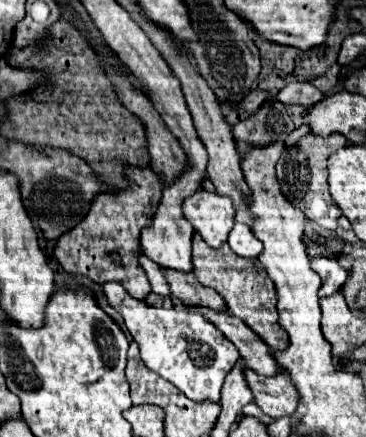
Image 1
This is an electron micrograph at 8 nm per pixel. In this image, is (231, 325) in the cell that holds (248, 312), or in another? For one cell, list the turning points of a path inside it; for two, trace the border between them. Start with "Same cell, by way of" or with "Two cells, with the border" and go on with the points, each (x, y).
Two cells, with the border (226, 309), (233, 316), (243, 320), (274, 353)

